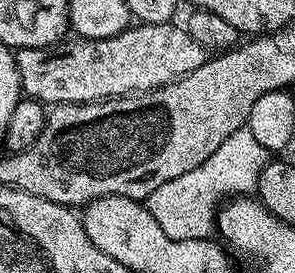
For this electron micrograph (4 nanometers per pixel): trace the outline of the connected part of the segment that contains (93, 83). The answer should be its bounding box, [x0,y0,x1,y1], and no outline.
[16,23,211,106]

